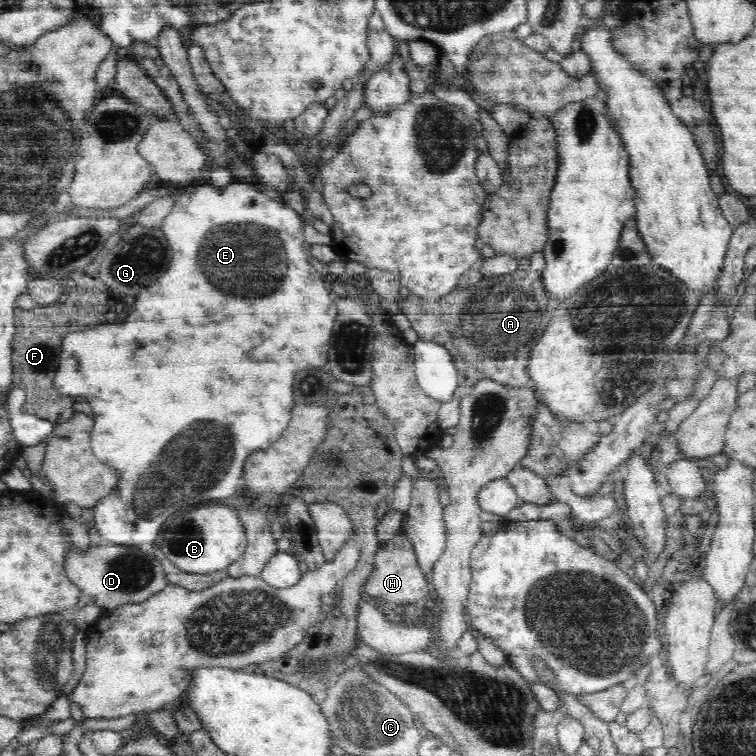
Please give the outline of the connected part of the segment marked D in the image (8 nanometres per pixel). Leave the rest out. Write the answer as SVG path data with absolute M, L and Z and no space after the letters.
M100 542L99 545L78 551L72 544L65 556L63 571L84 594L91 596L94 605L102 612L115 610L124 604L145 602L170 583L167 567L153 553L145 554L139 546Z

